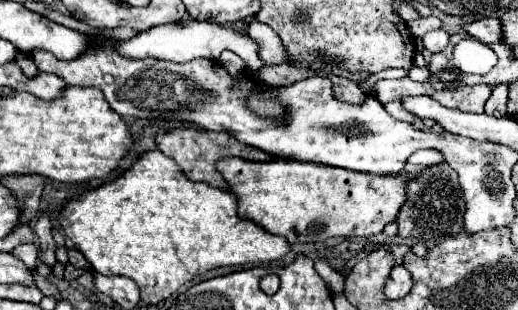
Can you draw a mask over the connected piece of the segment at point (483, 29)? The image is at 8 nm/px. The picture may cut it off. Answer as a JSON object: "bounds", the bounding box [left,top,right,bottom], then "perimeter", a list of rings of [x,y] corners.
{"bounds":[462,18,502,44],"perimeter":[[[482,18],[482,20],[476,20],[476,22],[466,22],[466,24],[462,24],[462,30],[466,34],[474,36],[476,40],[484,42],[484,44],[500,42],[500,38],[502,38],[498,18]]]}

